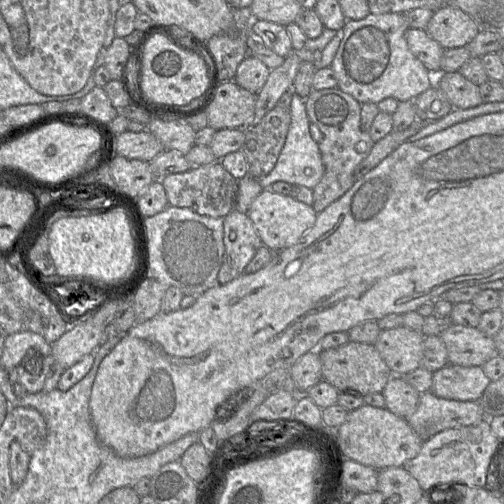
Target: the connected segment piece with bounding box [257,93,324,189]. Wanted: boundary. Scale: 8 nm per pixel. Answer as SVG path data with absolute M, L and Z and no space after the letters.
M294 93L290 105L291 123L285 144L273 170L266 176L258 178L263 189L269 188L277 181L293 185L301 185L313 189L324 174L324 165L318 143L313 140L309 131L310 120L307 115L305 99Z

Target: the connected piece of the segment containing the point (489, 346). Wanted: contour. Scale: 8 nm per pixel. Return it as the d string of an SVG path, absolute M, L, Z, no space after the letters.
M451 324L439 336L447 348L449 364L482 367L498 354L493 337L477 327Z

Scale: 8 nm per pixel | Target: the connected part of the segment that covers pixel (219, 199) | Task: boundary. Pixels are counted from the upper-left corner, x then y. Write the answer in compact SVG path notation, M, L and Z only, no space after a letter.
M220 161L192 167L186 172L170 174L160 180L166 191L168 204L171 206L189 208L200 215L215 218L224 218L235 208L238 180L222 166Z

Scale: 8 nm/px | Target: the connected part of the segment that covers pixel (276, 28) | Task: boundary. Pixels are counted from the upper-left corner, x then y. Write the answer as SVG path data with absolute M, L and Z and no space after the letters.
M252 20L251 33L282 57L286 58L293 51L291 37L286 27L281 24L267 20Z

